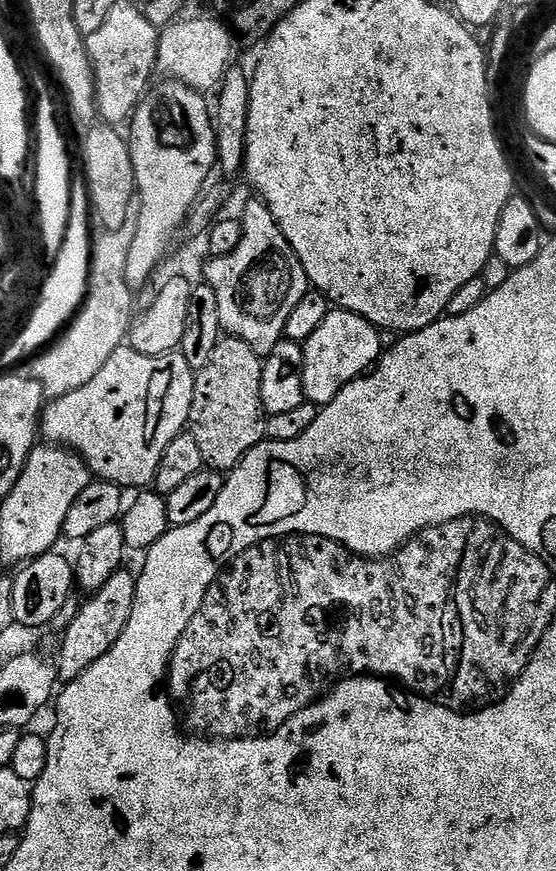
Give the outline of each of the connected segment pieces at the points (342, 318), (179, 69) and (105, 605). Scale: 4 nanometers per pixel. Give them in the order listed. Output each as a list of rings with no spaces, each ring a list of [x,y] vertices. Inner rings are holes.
[[[330,310],[326,314],[326,319],[322,321],[322,326],[310,334],[308,340],[303,341],[304,365],[302,366],[302,390],[307,403],[323,406],[330,403],[350,381],[365,375],[379,361],[382,355],[380,348],[381,329],[376,328],[366,318],[362,318],[353,312],[343,310]]]
[[[181,18],[163,29],[156,55],[159,71],[161,73],[164,71],[168,75],[165,77],[187,84],[189,88],[194,88],[201,94],[207,93],[207,88],[215,89],[233,63],[232,39],[234,39],[233,33],[219,19],[216,20]]]
[[[121,570],[110,578],[108,582],[97,592],[91,593],[90,598],[81,603],[77,618],[70,622],[70,626],[59,637],[60,653],[54,656],[54,667],[57,677],[67,682],[78,678],[102,654],[106,654],[122,638],[122,630],[126,630],[126,622],[130,622],[130,614],[134,610],[134,598],[136,597],[136,576]]]

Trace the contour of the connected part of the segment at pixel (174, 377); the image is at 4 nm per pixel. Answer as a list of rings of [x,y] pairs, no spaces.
[[[122,346],[118,350],[114,350],[114,354],[110,354],[110,358],[106,358],[106,366],[102,366],[102,370],[98,370],[98,374],[94,374],[94,378],[90,378],[90,382],[86,382],[86,386],[78,386],[78,390],[74,390],[57,400],[48,400],[45,403],[44,411],[40,413],[39,435],[47,443],[63,446],[82,457],[85,464],[88,465],[89,472],[92,473],[95,479],[108,480],[125,490],[131,490],[131,488],[144,490],[153,483],[163,451],[166,450],[170,442],[174,441],[177,435],[187,429],[190,402],[194,402],[195,385],[196,372],[186,362],[183,352],[177,350],[175,352],[168,352],[164,356],[147,356],[146,354],[138,354],[138,350],[134,350],[133,348]]]

